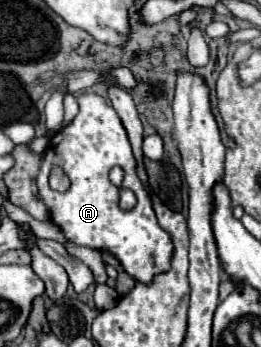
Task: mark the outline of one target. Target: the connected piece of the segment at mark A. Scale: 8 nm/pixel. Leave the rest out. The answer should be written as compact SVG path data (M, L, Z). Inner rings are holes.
M82 93L78 97L80 111L70 125L56 133L42 159L40 175L38 175L38 191L42 201L50 211L50 221L64 233L64 237L80 247L90 247L98 251L112 253L124 267L124 271L138 283L150 285L156 275L166 273L170 269L174 245L170 233L166 233L156 219L152 209L152 199L138 179L136 173L136 157L132 155L132 147L126 135L126 129L112 109L112 105L94 93ZM52 167L62 167L70 179L70 189L58 193L48 185L48 173ZM112 167L124 169L122 187L130 187L136 193L136 207L126 211L120 209L120 187L112 185L108 173Z

